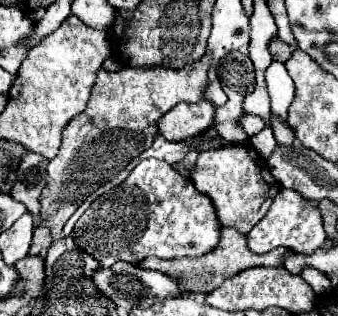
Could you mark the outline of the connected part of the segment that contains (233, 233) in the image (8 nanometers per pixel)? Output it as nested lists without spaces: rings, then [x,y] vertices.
[[[222,228],[222,236],[218,242],[218,248],[214,248],[214,252],[208,252],[206,256],[200,256],[198,260],[144,260],[140,266],[142,268],[150,268],[150,270],[160,270],[160,272],[168,272],[170,276],[178,276],[180,280],[184,280],[184,288],[186,292],[210,292],[220,288],[220,284],[226,278],[232,278],[236,274],[240,274],[242,270],[254,268],[254,266],[284,266],[284,256],[288,254],[288,248],[274,248],[266,254],[256,254],[248,248],[248,240],[244,234],[240,234],[234,228]]]

